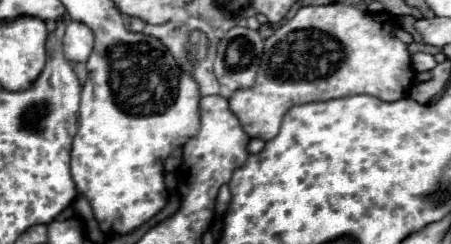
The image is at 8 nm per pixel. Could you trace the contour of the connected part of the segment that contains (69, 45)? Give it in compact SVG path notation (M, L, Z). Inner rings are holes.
M70 21L66 25L66 35L64 35L64 57L72 63L86 61L90 57L92 47L94 47L92 31L84 23Z

